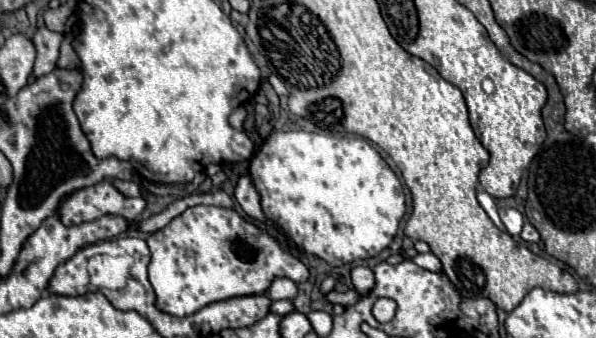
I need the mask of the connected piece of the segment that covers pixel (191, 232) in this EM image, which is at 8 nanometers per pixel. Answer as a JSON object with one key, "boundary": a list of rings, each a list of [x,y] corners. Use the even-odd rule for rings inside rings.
{"boundary":[[[197,205],[187,209],[181,217],[173,219],[163,231],[157,231],[157,235],[147,239],[147,245],[151,249],[151,263],[149,263],[149,281],[155,289],[155,305],[163,313],[175,315],[175,317],[185,317],[201,307],[239,297],[239,295],[259,295],[265,293],[275,277],[289,277],[295,283],[307,281],[309,271],[307,267],[287,249],[283,249],[273,237],[267,233],[259,231],[253,223],[245,221],[235,209],[223,209],[223,207],[213,207],[213,205]],[[181,253],[193,253],[193,261],[187,261],[185,265],[179,263]]]}

